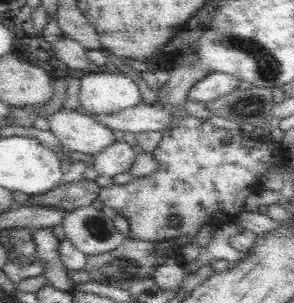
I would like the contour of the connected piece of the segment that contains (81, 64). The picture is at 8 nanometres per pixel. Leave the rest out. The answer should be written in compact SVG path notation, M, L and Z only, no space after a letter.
M62 37L52 43L53 53L66 63L72 73L100 73L102 66L90 63L86 58L86 49L75 40Z

